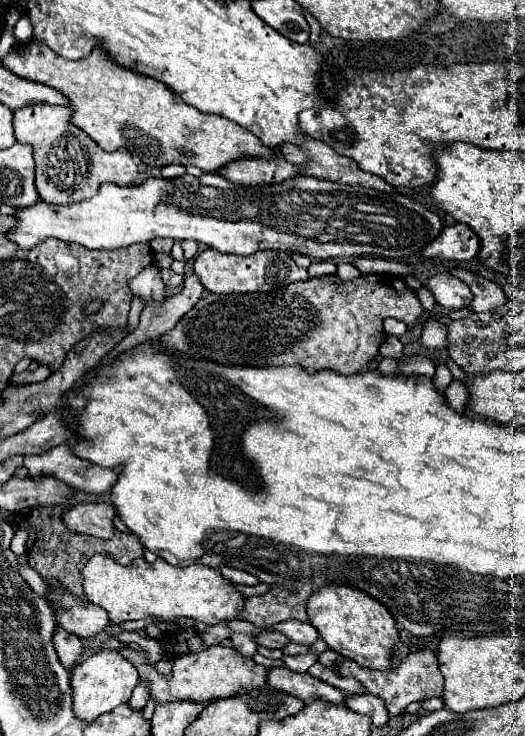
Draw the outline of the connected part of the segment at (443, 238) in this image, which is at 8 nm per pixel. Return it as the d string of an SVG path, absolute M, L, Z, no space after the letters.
M464 223L446 227L436 241L425 247L421 255L440 261L470 261L480 251L478 235Z

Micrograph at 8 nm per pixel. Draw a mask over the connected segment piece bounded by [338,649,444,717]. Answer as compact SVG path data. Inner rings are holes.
M422 649L422 651L414 651L414 653L408 653L402 663L398 663L398 659L394 657L394 663L388 671L372 671L372 669L364 669L360 667L358 663L346 659L338 671L344 675L344 677L354 677L356 681L360 681L368 693L372 695L378 695L386 701L386 709L390 713L390 717L396 717L404 711L404 707L412 701L422 701L422 699L428 699L428 697L442 697L442 685L444 685L444 677L438 669L438 659L432 651L428 649Z

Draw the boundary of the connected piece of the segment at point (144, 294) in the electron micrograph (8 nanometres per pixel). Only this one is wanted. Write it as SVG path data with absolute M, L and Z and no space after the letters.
M152 263L148 269L142 269L136 279L130 281L130 289L134 295L140 295L142 299L164 299L166 287L160 277L160 269Z

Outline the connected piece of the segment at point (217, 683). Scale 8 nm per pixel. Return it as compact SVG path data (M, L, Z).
M214 645L198 653L180 655L174 659L172 677L166 677L156 671L154 665L148 663L144 651L132 651L130 647L122 647L120 655L126 657L140 673L140 679L150 689L150 697L154 703L168 703L168 701L210 701L214 697L232 697L244 689L254 689L266 685L266 669L256 665L252 659L238 655L230 647Z

